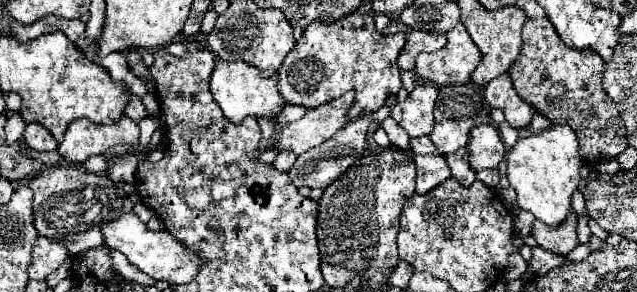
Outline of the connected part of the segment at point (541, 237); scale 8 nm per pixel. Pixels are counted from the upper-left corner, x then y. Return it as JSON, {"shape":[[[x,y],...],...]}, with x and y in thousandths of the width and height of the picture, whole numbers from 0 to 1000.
{"shape":[[[892,726],[889,753],[876,774],[860,774],[841,753],[835,774],[835,808],[854,856],[863,856],[870,870],[892,870],[907,842],[904,767],[907,767],[904,726]]]}

